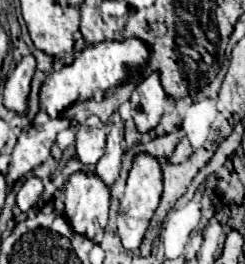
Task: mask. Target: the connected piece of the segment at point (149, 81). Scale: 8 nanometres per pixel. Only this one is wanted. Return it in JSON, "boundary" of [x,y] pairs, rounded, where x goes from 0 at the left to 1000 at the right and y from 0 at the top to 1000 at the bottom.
{"boundary":[[[649,280],[600,288],[543,348],[535,364],[535,424],[543,455],[567,500],[624,492],[657,439],[673,432],[673,409],[690,402],[690,371],[665,348],[665,326],[649,311]]]}

